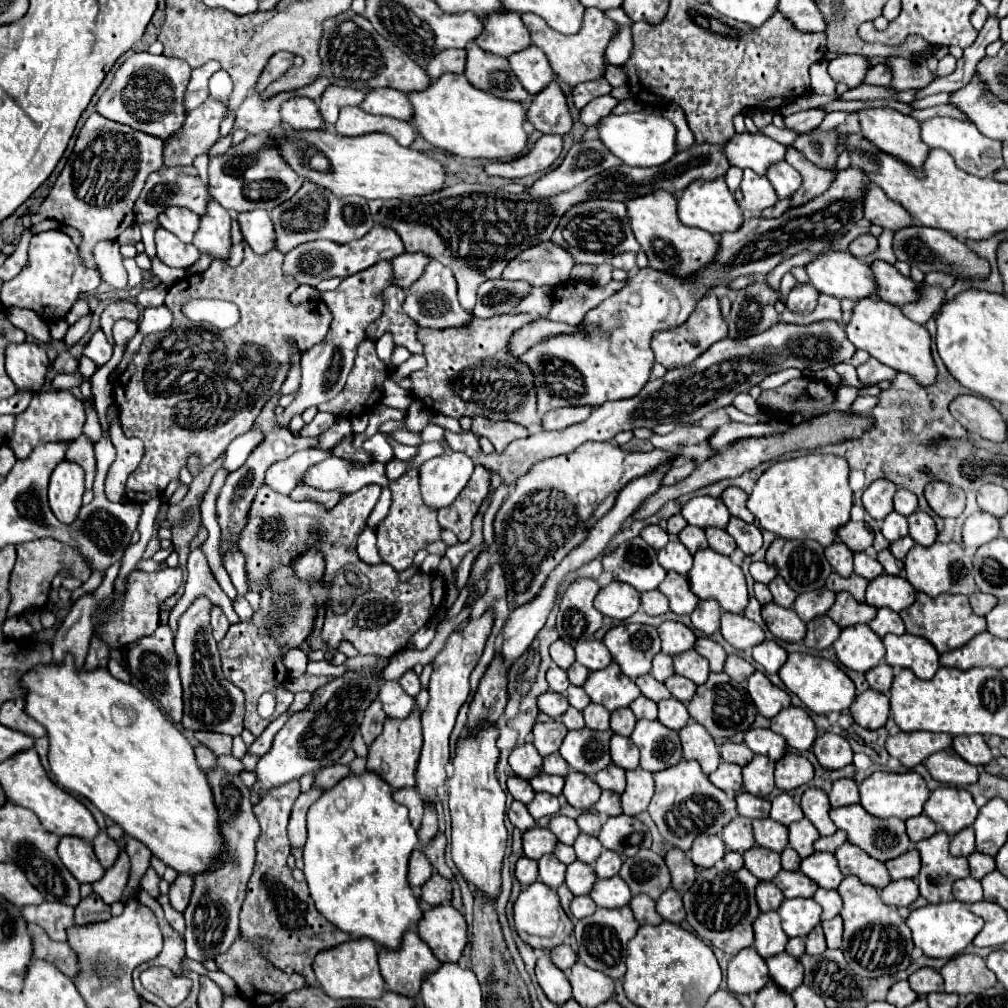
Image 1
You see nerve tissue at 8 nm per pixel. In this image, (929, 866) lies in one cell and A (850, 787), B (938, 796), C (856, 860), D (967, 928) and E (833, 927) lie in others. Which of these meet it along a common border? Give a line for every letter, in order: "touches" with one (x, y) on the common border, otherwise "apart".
A: apart
B: touches (945, 832)
C: apart
D: touches (941, 902)
E: apart

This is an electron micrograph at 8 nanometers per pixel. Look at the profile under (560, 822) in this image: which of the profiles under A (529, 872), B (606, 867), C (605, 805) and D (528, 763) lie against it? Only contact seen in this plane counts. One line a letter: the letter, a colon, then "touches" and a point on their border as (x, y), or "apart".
A: apart
B: apart
C: apart
D: apart

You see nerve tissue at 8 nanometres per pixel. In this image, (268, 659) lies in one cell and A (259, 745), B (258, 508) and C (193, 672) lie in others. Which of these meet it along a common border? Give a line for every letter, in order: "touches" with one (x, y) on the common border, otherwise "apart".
A: touches (272, 722)
B: touches (275, 568)
C: touches (233, 684)

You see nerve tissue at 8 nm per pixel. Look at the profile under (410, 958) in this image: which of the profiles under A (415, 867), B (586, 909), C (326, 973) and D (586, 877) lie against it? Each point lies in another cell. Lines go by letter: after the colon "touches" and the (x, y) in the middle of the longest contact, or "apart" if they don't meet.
A: apart
B: apart
C: touches (379, 968)
D: apart

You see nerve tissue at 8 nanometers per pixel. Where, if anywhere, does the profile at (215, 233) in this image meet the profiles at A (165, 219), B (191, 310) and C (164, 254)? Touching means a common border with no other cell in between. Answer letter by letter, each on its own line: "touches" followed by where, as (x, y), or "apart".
A: touches (196, 230)
B: apart
C: touches (196, 246)

